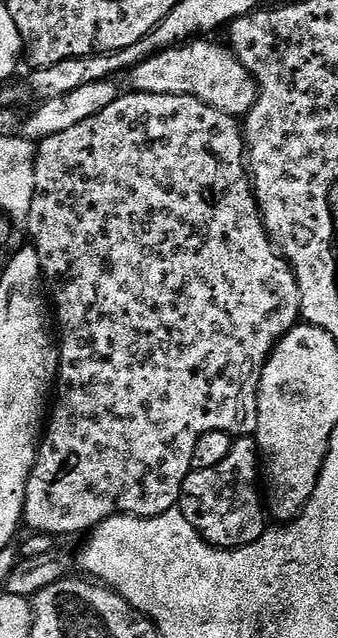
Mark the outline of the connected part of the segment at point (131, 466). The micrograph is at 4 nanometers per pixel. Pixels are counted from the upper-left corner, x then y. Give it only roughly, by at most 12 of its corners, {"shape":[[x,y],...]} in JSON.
{"shape":[[244,127],[37,144],[60,336],[25,526],[175,510],[299,326]]}

